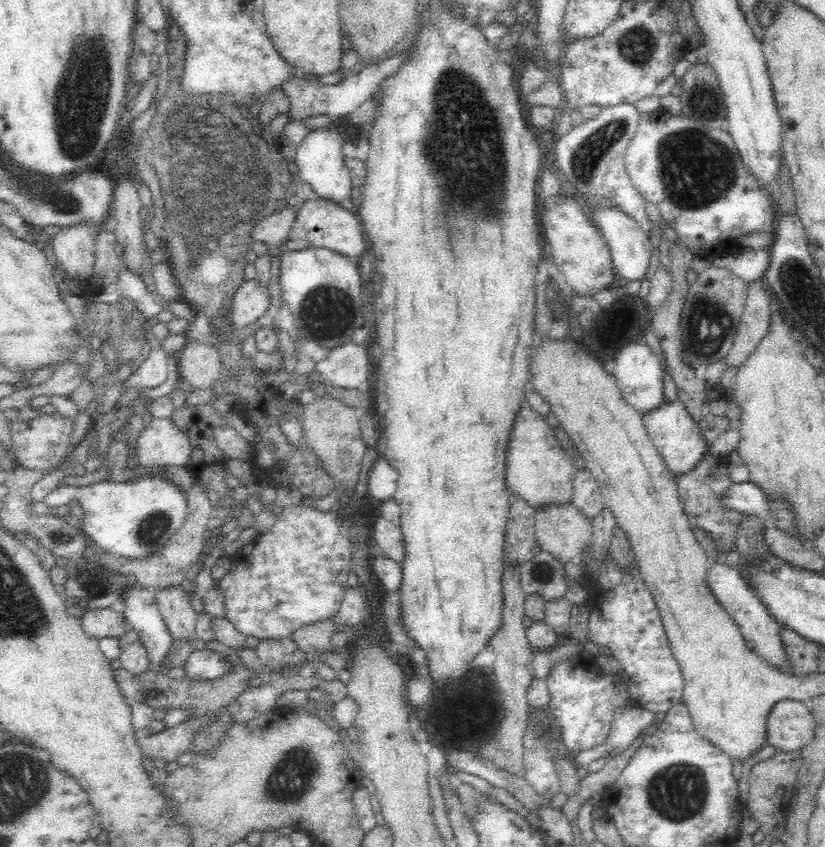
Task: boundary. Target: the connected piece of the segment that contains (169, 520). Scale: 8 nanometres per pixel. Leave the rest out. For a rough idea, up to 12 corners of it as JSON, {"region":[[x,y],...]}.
{"region":[[148,474],[81,486],[83,533],[144,559],[180,530],[187,497]]}

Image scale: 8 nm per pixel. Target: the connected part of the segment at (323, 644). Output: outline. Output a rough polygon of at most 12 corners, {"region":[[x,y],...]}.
{"region":[[334,616],[299,628],[290,638],[302,654],[330,649]]}

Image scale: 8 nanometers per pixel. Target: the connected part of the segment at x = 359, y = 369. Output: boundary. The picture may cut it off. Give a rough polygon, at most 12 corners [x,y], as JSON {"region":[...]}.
{"region":[[353,343],[329,350],[314,375],[355,389],[371,379],[368,350]]}

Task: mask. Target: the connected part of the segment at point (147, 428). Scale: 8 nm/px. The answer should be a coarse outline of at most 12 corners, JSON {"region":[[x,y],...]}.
{"region":[[171,419],[140,430],[139,467],[187,466],[193,448]]}

